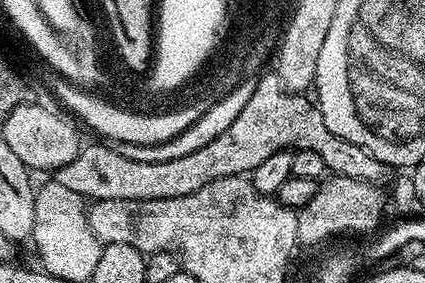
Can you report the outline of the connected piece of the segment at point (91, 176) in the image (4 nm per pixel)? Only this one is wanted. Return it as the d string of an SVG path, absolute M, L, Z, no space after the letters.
M276 71L264 73L256 78L247 107L243 107L243 111L239 111L239 115L231 122L231 127L227 127L227 131L223 131L219 139L211 139L207 147L199 147L199 151L191 151L191 155L143 163L118 155L104 143L86 144L77 152L75 159L67 163L67 167L55 170L55 179L63 183L63 187L75 191L75 195L90 202L175 199L191 195L199 191L199 187L207 187L207 183L220 177L252 174L253 169L263 163L263 159L271 159L271 155L276 153L310 149L315 151L315 155L319 155L319 159L323 159L330 174L347 179L385 183L391 173L391 166L363 151L363 147L355 147L355 143L339 139L339 135L335 135L335 131L330 131L327 123L323 123L321 110L310 98L308 101L308 96L290 93Z

